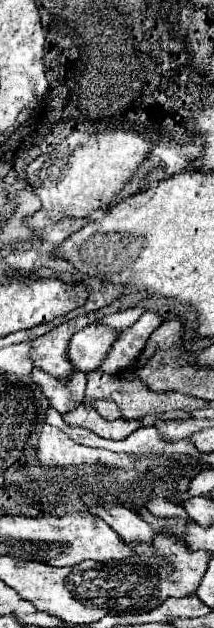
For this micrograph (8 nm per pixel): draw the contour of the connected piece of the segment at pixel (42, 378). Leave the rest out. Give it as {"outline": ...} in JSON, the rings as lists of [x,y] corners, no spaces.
{"outline":[[[34,368],[32,382],[42,388],[42,392],[50,400],[50,404],[60,414],[82,404],[82,396],[84,396],[84,388],[86,388],[86,374],[82,374],[82,372],[72,374],[72,378],[68,382],[60,382],[60,380],[52,378],[50,374],[42,372],[40,368]]]}

